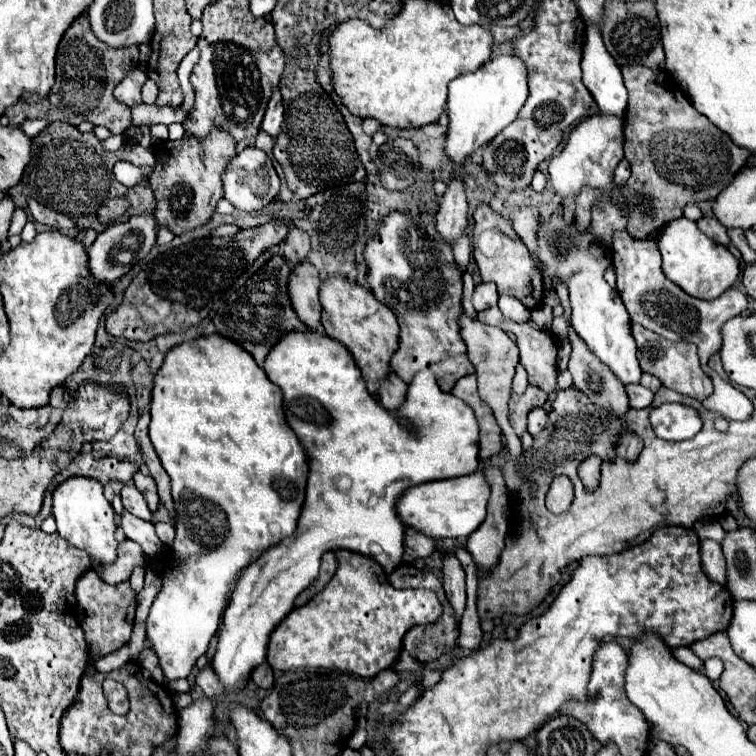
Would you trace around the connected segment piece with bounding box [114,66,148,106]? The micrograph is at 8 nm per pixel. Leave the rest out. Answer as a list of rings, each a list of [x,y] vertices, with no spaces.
[[[140,66],[134,68],[134,70],[116,86],[116,90],[114,90],[116,100],[124,102],[126,106],[136,106],[136,104],[140,104],[140,102],[142,102],[142,98],[140,98],[140,88],[144,86],[146,80],[148,80],[146,70],[140,68]]]

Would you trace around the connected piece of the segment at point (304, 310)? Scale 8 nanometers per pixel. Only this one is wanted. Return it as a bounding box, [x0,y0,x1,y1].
[290,262,320,330]

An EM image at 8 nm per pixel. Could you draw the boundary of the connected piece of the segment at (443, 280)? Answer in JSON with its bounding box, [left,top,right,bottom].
[364,212,474,392]

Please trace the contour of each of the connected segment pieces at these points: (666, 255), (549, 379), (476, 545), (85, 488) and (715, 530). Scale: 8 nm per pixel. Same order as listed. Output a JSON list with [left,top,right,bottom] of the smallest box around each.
[[658,218,740,300],[478,306,558,394],[466,466,510,574],[52,480,118,568],[694,520,726,542]]

